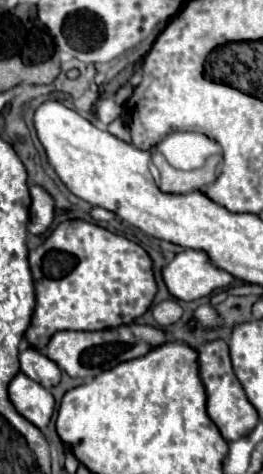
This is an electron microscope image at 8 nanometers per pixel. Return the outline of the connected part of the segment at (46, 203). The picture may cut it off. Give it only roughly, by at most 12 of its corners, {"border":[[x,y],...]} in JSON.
{"border":[[31,186],[29,232],[43,234],[53,222],[53,198]]}

